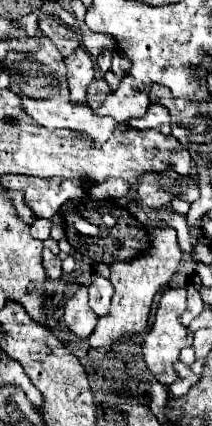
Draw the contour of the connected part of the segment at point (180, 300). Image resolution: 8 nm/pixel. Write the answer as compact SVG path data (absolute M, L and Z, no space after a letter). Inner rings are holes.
M169 288L161 294L161 300L157 304L157 312L155 312L155 322L151 326L151 330L143 336L141 348L143 348L143 360L147 364L147 368L151 370L151 374L163 384L169 386L175 382L177 374L173 370L173 364L179 360L179 350L185 346L185 338L187 338L187 330L185 326L179 322L179 316L183 314L187 306L187 296L183 288Z

